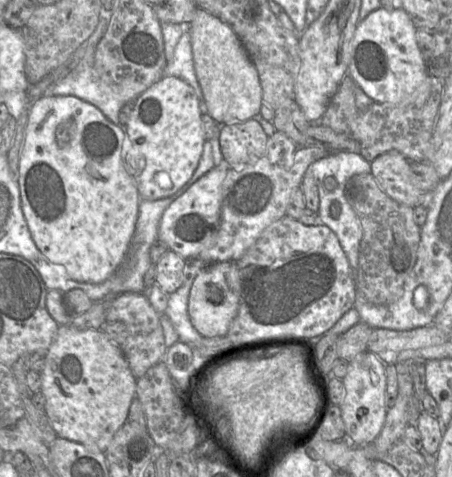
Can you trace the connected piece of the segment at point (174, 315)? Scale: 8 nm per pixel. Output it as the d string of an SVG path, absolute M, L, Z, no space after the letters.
M187 260L183 282L175 292L169 294L168 305L163 313L172 322L179 341L189 344L191 347L197 347L202 338L201 334L193 327L188 314L189 293L196 278L194 274L195 267L192 265L192 260Z

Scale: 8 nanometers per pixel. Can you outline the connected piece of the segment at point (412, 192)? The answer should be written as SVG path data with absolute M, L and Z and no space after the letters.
M387 152L371 162L371 174L393 200L415 207L420 191L410 179L410 161L399 152Z

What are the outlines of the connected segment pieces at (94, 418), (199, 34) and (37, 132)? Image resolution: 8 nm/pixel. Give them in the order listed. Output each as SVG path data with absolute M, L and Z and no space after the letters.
M72 324L60 325L54 341L47 350L46 362L44 369L41 372L41 379L41 391L46 398L45 414L49 418L50 423L58 437L83 444L93 452L105 453L106 449L112 442L114 435L128 421L129 408L133 399L136 397L137 379L133 375L121 347L112 342L102 329L80 330L75 328Z
M198 7L186 28L190 34L196 77L209 115L219 125L254 118L263 104L259 74L233 29Z
M42 96L27 110L17 177L23 215L41 253L79 282L106 281L123 265L131 248L142 199L123 164L124 138L123 126L112 123L96 106L75 96Z

